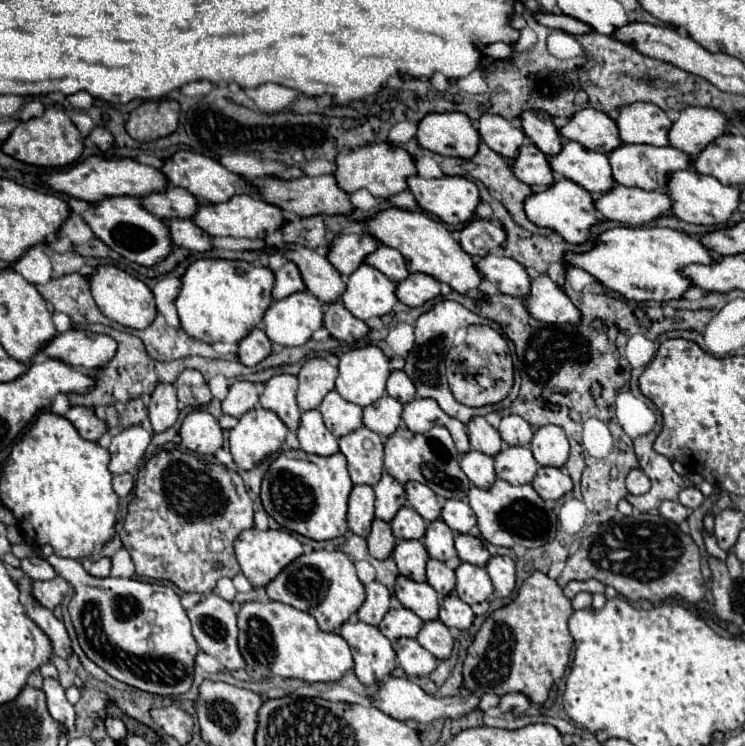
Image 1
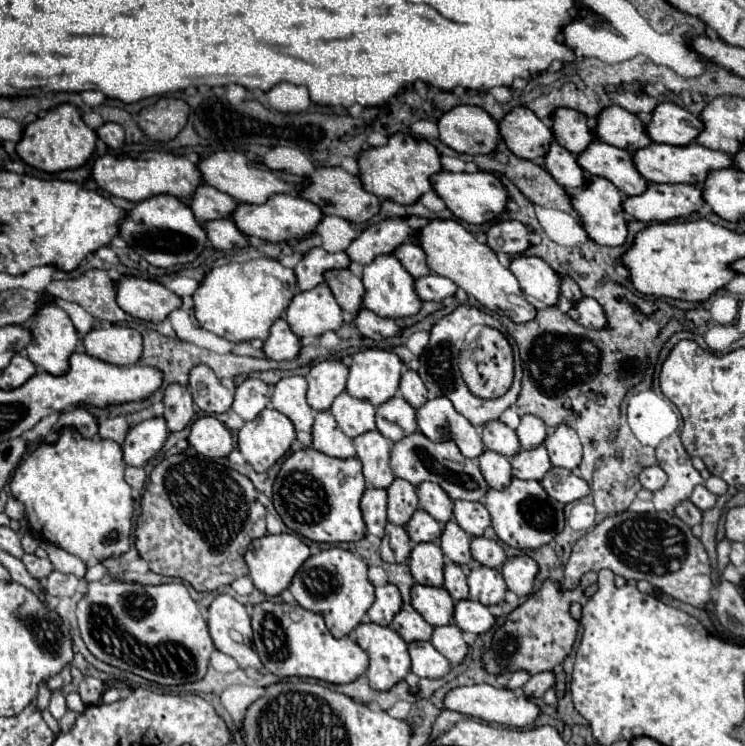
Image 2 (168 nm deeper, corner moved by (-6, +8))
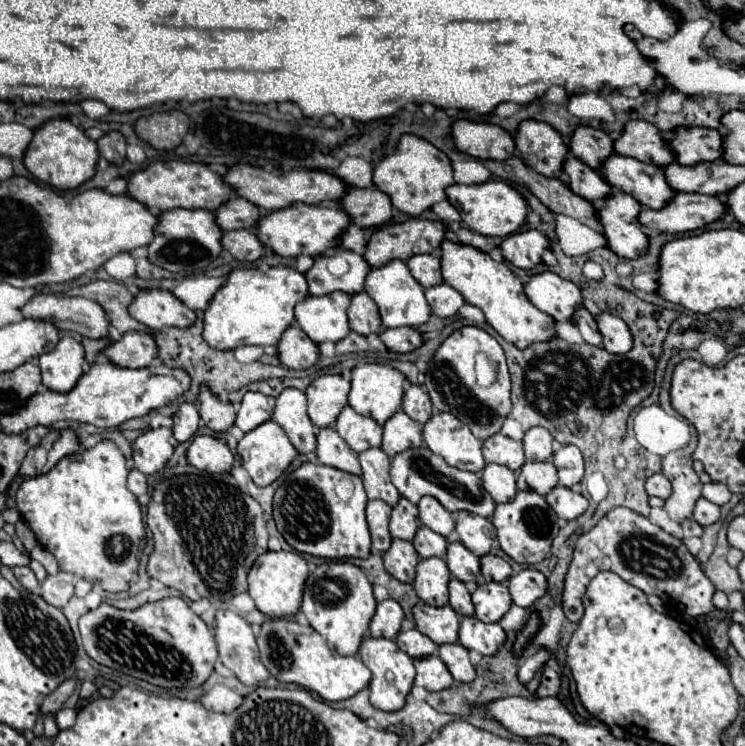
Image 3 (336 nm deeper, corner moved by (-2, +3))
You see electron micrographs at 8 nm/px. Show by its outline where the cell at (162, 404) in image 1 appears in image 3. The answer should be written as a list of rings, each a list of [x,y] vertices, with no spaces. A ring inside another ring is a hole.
[[[182,403],[172,419],[174,419],[174,427],[172,429],[174,429],[176,441],[182,443],[182,441],[192,439],[192,435],[198,429],[198,423],[200,423],[200,415],[198,415],[196,405],[194,403]]]

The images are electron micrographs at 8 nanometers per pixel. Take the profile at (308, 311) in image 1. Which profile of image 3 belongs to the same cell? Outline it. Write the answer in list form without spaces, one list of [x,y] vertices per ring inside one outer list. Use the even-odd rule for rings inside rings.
[[[330,293],[322,297],[308,295],[294,307],[298,327],[314,341],[340,341],[350,333],[346,309],[350,305],[348,293]]]

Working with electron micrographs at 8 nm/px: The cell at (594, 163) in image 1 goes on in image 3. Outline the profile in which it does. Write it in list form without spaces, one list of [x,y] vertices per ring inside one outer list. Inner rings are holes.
[[[614,153],[602,161],[600,173],[610,187],[632,195],[642,207],[660,209],[674,195],[658,165],[646,165],[634,157]]]

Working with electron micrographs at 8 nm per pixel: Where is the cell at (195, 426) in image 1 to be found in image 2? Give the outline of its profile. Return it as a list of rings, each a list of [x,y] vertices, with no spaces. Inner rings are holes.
[[[214,416],[198,418],[192,424],[188,442],[198,454],[206,458],[224,458],[234,450],[230,430]]]

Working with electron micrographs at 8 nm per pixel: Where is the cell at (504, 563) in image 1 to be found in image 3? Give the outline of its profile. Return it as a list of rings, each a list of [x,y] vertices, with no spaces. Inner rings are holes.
[[[524,569],[508,579],[508,589],[514,605],[532,607],[546,593],[546,577],[536,569]]]

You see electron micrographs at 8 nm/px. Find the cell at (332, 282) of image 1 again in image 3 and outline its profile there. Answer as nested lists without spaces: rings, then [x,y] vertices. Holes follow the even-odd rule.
[[[366,291],[352,295],[350,307],[348,307],[348,321],[350,321],[350,329],[360,335],[382,331],[382,323],[378,317],[378,305],[374,305],[374,301],[370,299]]]

